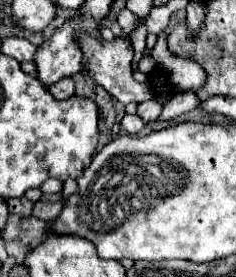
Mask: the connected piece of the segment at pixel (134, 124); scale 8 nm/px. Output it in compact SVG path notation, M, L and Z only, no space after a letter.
M125 115L125 117L123 117L123 121L121 121L121 127L123 127L127 133L137 135L137 133L145 127L145 123L143 123L137 115Z

